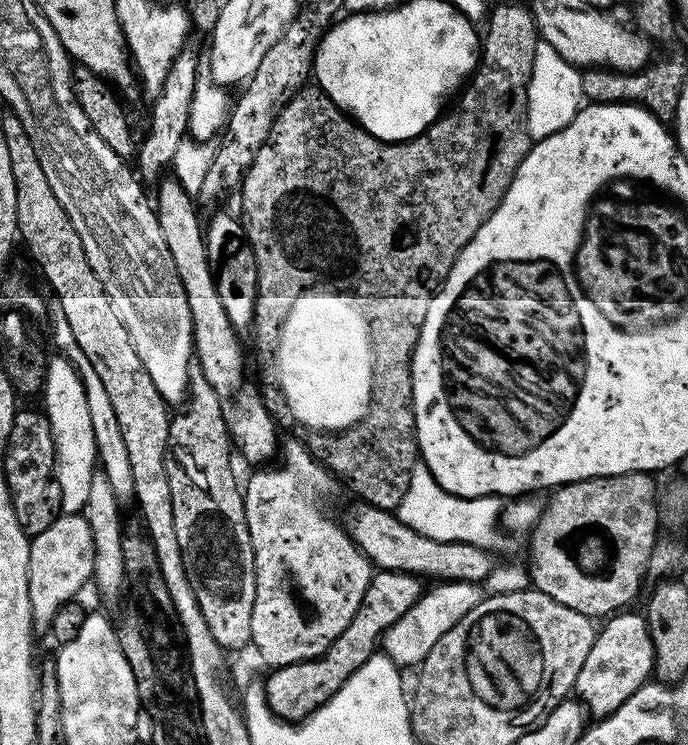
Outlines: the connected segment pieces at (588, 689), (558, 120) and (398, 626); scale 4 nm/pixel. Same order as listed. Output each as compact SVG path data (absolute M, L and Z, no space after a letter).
M621 610L605 619L596 633L596 641L590 654L584 656L578 677L579 699L593 717L603 718L634 694L642 685L649 683L653 675L652 663L656 655L650 638L647 619L633 610Z
M543 42L537 43L532 77L528 80L526 127L529 137L543 138L562 130L582 107L580 99L586 96L586 84L581 69L567 64L554 48Z
M469 580L462 582L444 582L423 591L418 602L399 617L391 626L390 633L384 638L385 653L397 664L397 667L418 666L427 659L433 648L437 647L449 635L462 617L471 615L473 609L485 599L481 585Z

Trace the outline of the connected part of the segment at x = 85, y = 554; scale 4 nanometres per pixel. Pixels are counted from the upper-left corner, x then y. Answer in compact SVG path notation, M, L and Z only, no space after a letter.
M60 514L46 526L46 530L35 533L30 540L30 558L28 559L28 605L39 609L44 599L48 602L55 598L57 605L67 605L72 595L92 576L92 567L96 564L97 545L93 541L92 530L82 514Z

